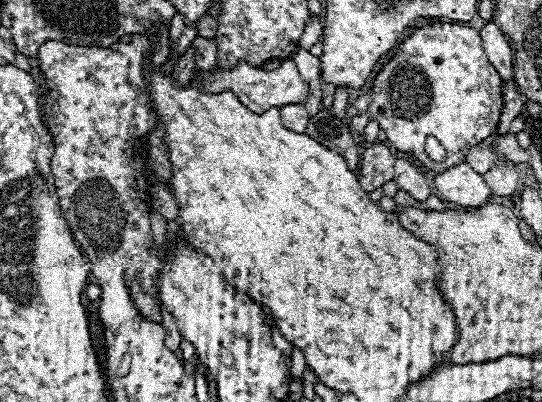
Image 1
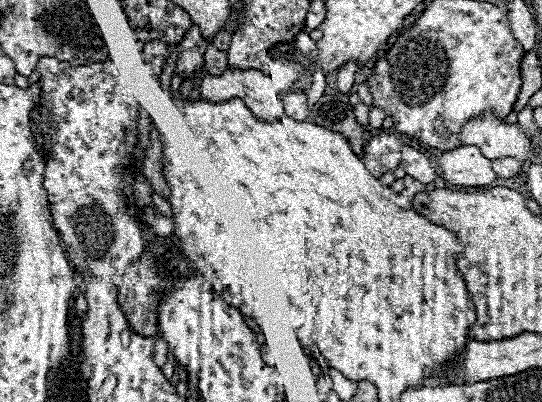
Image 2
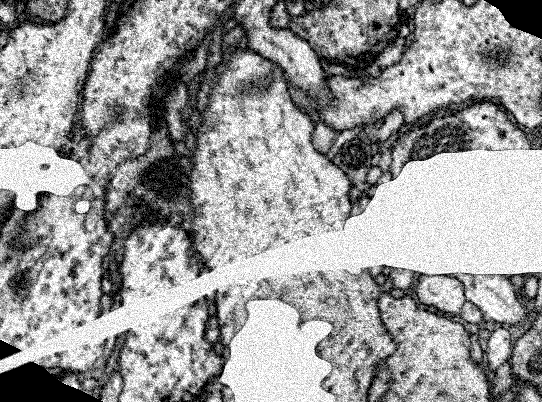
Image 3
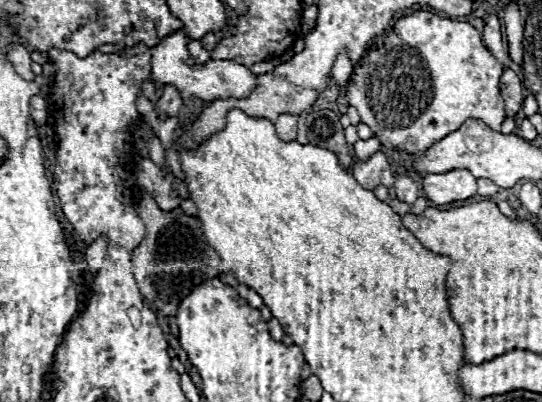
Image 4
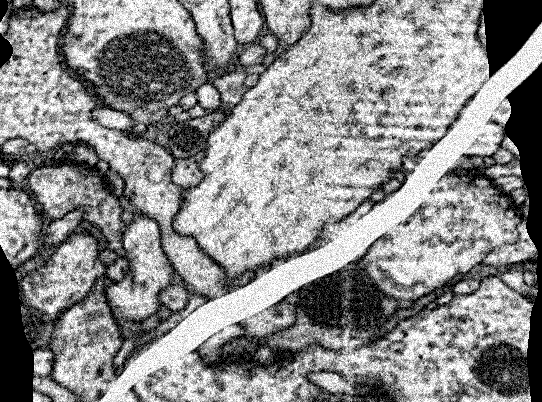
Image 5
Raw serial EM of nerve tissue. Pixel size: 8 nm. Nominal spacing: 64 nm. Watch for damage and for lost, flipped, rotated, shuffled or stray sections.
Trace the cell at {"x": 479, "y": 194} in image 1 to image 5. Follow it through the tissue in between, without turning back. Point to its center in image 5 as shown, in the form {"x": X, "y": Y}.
{"x": 246, "y": 21}

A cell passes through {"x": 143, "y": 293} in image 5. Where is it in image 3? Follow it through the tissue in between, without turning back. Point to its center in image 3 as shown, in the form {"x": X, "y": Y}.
{"x": 252, "y": 11}

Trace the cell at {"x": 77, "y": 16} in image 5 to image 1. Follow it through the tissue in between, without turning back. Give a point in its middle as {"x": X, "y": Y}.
{"x": 440, "y": 85}

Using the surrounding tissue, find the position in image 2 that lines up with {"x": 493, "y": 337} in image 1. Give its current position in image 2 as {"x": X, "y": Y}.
{"x": 510, "y": 317}

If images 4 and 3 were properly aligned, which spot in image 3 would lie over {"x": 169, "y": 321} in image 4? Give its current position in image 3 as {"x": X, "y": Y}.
{"x": 119, "y": 242}

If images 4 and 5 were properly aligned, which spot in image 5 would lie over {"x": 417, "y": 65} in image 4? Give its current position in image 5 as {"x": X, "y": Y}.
{"x": 122, "y": 47}

